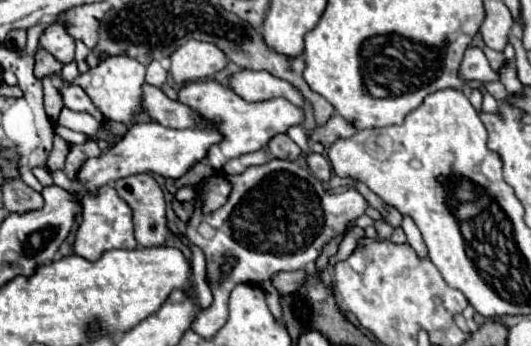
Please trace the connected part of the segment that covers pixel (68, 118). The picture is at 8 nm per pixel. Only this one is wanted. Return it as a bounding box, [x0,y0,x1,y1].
[58,107,100,139]

